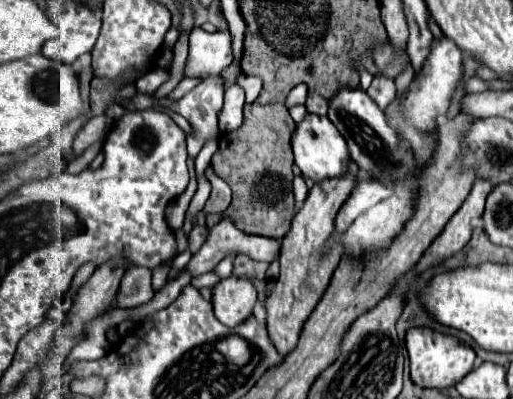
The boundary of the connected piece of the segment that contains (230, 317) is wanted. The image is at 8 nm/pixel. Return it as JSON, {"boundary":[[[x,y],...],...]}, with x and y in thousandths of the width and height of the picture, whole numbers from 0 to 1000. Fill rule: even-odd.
{"boundary":[[[437,697],[413,722],[413,767],[421,797],[441,817],[464,817],[491,792],[503,757],[499,717],[483,697]]]}

